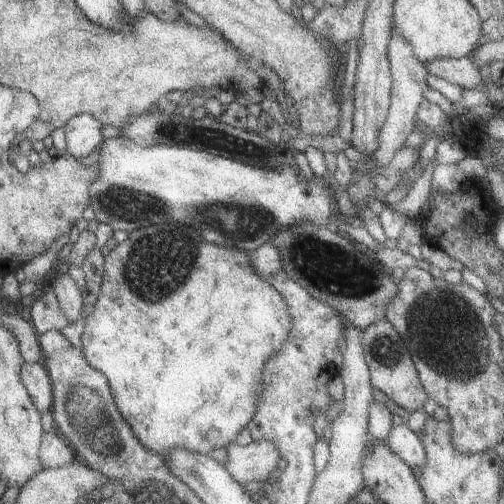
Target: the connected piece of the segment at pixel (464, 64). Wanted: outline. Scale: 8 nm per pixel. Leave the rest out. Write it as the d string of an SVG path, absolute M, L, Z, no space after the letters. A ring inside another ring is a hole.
M467 56L467 58L445 58L445 60L431 60L429 64L425 64L427 72L431 76L437 76L437 78L443 78L451 84L457 84L461 86L463 90L477 90L477 88L483 88L483 80L481 80L481 74L479 74L479 68L473 64L473 60Z

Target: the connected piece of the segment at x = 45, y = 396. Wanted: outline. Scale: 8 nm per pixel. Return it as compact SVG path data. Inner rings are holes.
M25 364L21 368L21 384L27 390L31 404L35 406L37 412L45 414L51 410L53 402L53 390L51 390L51 380L47 376L47 370L43 364Z

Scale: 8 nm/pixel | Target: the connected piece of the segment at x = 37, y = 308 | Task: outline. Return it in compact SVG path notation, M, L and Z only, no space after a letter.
M47 292L33 302L33 308L29 308L29 324L31 322L37 336L43 332L61 332L69 324L67 316L61 314L57 296L53 292Z

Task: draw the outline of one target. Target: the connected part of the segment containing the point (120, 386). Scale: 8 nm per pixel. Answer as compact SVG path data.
M163 222L153 224L147 228L139 228L129 232L129 236L117 244L107 256L103 264L103 278L99 296L95 300L93 312L85 316L83 326L83 356L91 368L99 370L111 388L113 400L117 410L121 412L123 420L127 420L131 432L135 438L153 454L165 456L171 448L185 448L189 452L207 454L213 448L225 448L229 442L237 438L237 434L247 426L251 416L257 410L259 398L263 394L263 364L265 360L273 358L289 340L289 328L291 328L291 314L285 298L265 282L267 278L259 276L257 270L251 266L251 256L243 250L229 246L217 246L209 242L199 242L199 232L191 226L177 224L177 222Z

